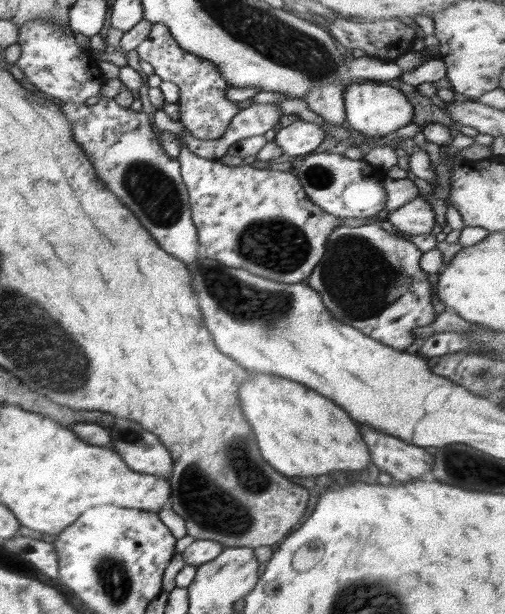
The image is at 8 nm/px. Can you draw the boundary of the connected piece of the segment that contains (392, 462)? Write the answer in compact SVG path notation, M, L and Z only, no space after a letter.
M359 424L359 432L369 448L371 463L380 472L387 472L396 483L419 477L429 477L435 464L428 449L403 441L400 437L383 433L367 424Z

